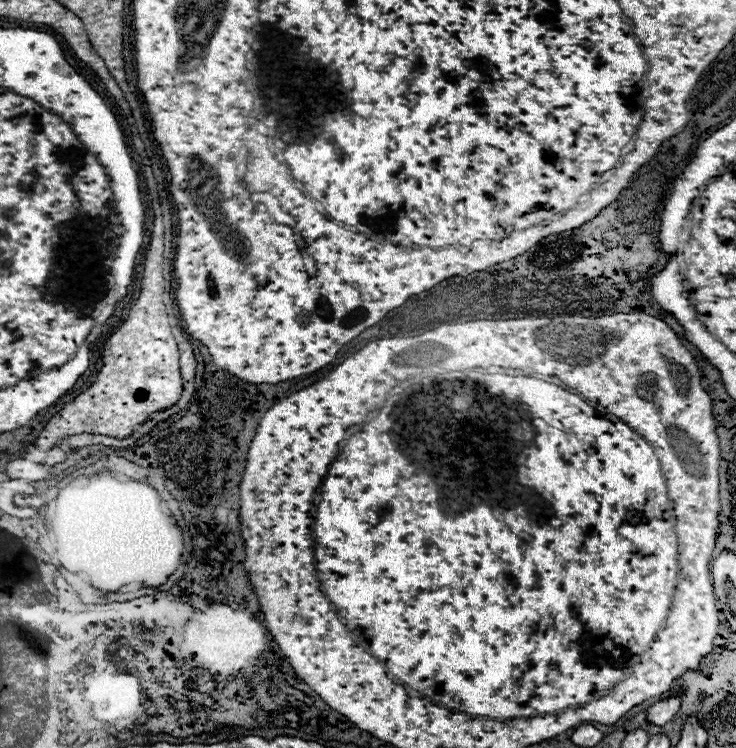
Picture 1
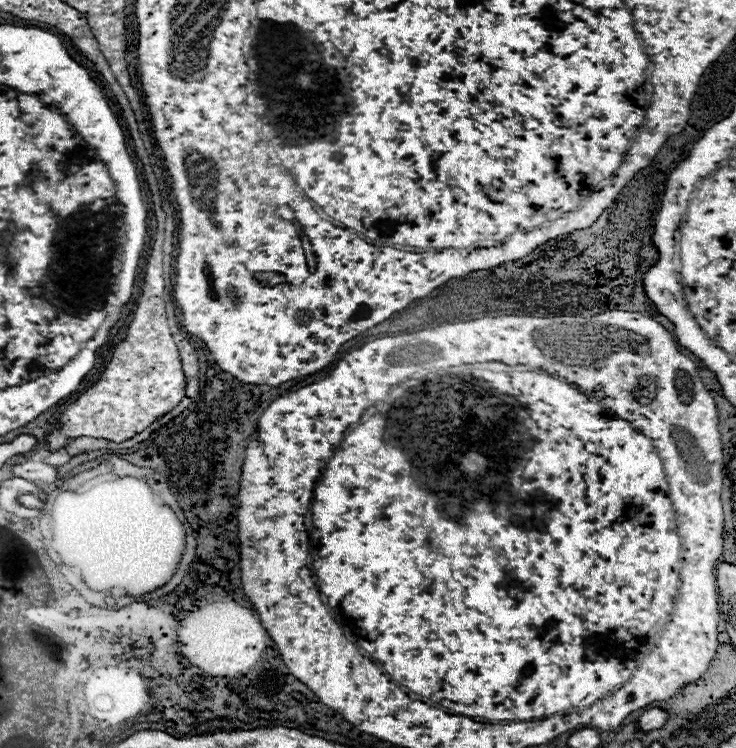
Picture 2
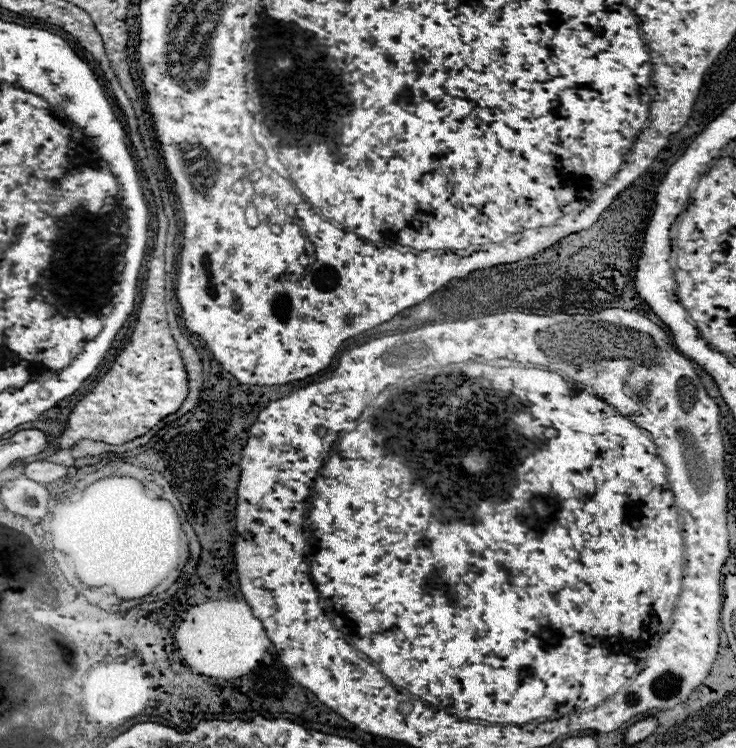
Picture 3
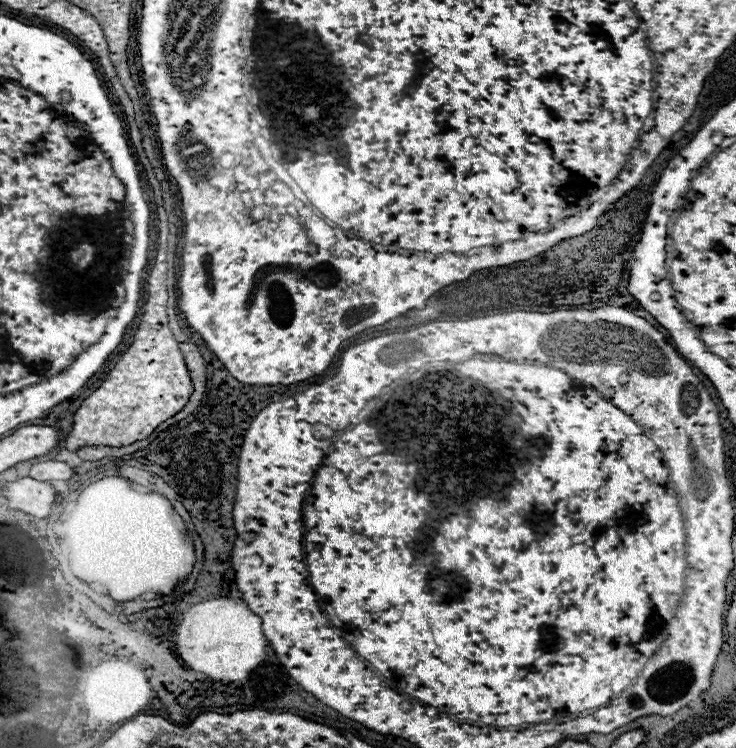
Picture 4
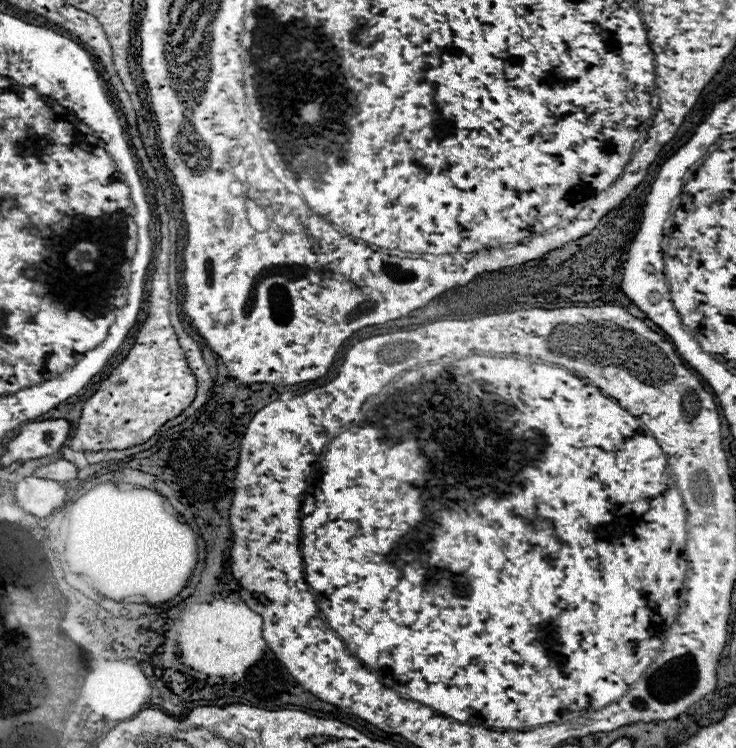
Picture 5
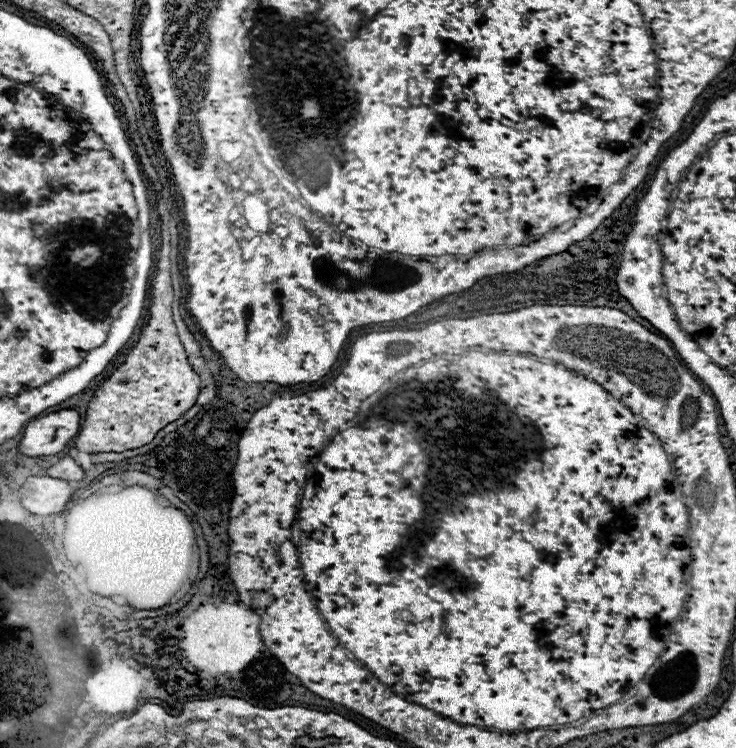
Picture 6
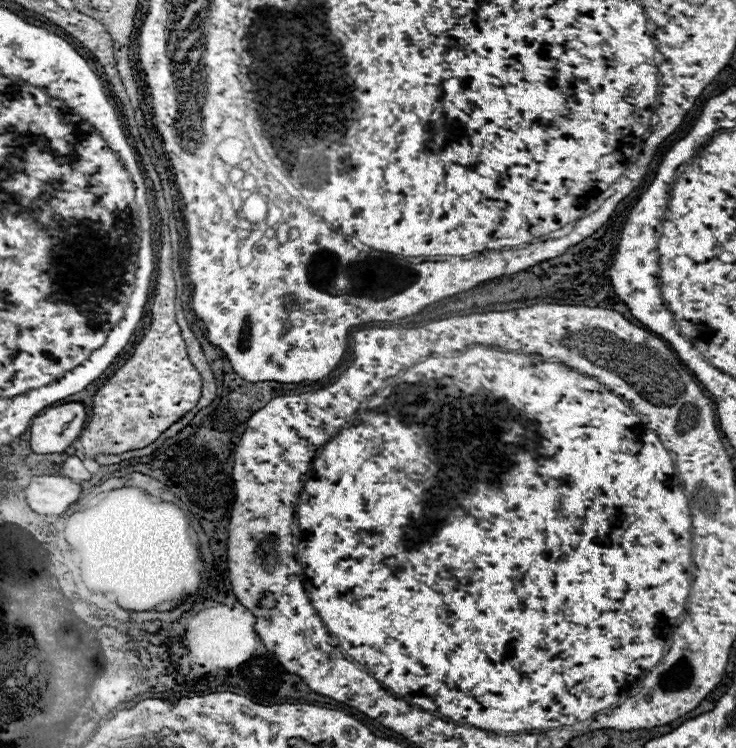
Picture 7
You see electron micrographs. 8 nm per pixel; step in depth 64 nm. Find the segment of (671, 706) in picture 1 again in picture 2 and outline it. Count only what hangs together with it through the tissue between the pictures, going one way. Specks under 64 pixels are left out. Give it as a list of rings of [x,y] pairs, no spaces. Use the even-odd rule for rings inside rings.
[[[650,708],[640,716],[640,730],[650,732],[656,728],[662,728],[664,722],[668,720],[668,712],[662,708]]]

